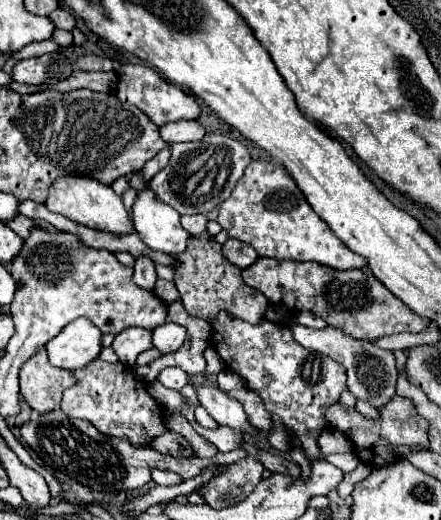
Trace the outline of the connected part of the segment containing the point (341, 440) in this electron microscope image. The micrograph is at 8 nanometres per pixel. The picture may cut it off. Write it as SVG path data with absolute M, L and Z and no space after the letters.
M324 430L318 438L318 446L324 456L334 452L354 452L352 442L346 438L346 434L340 434L340 430Z

